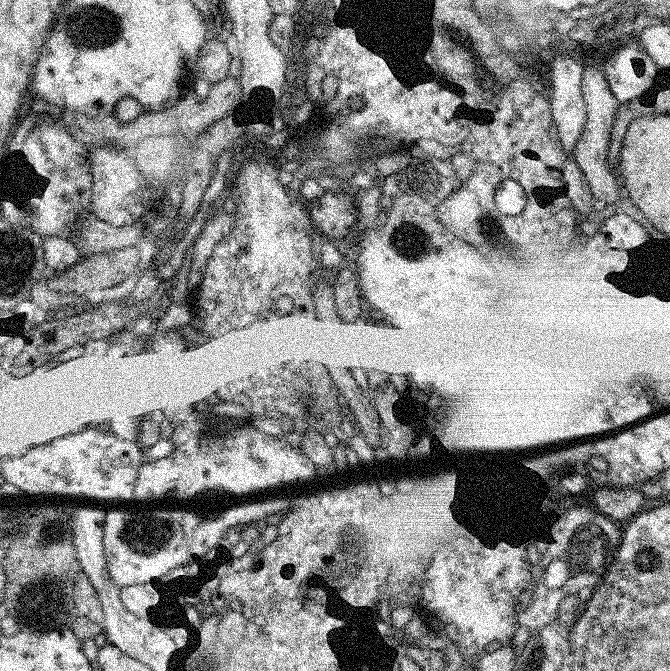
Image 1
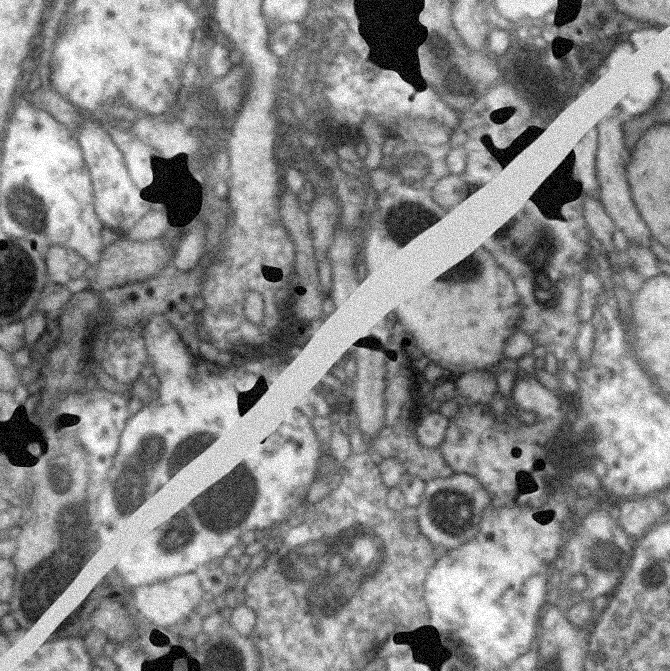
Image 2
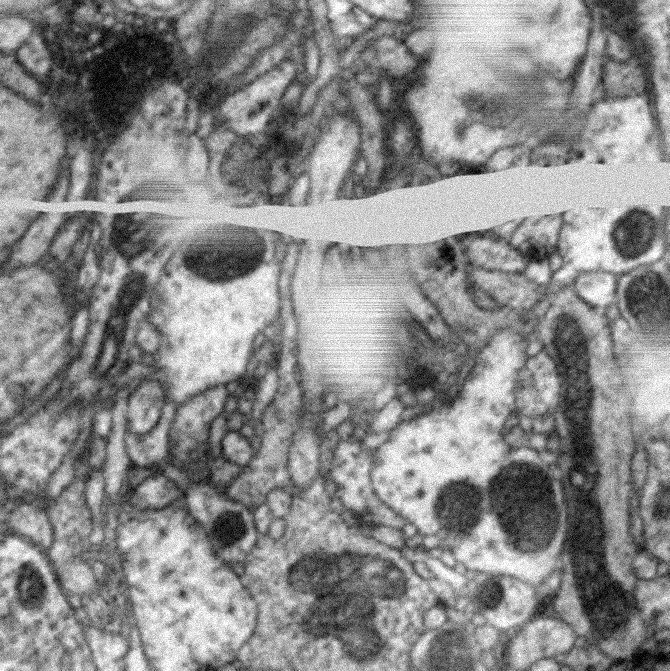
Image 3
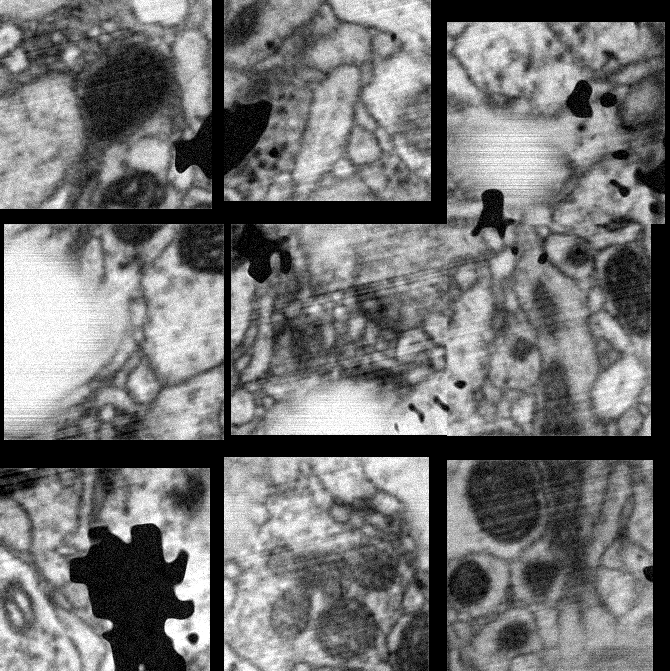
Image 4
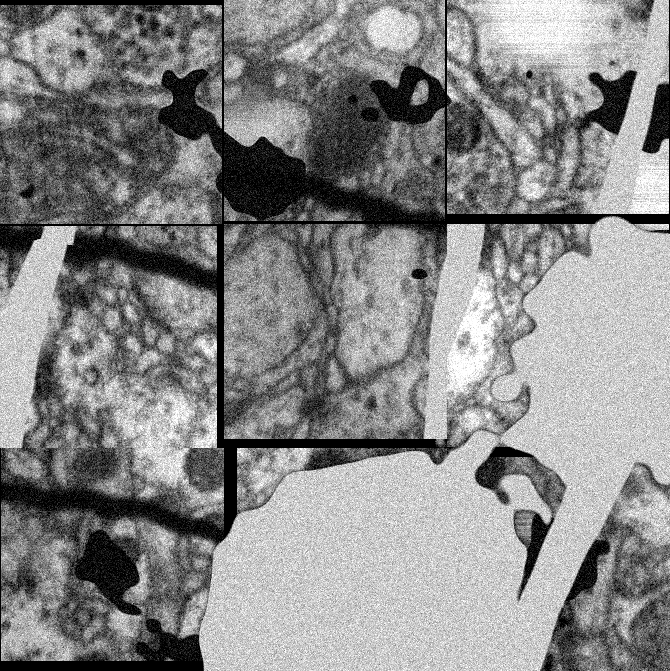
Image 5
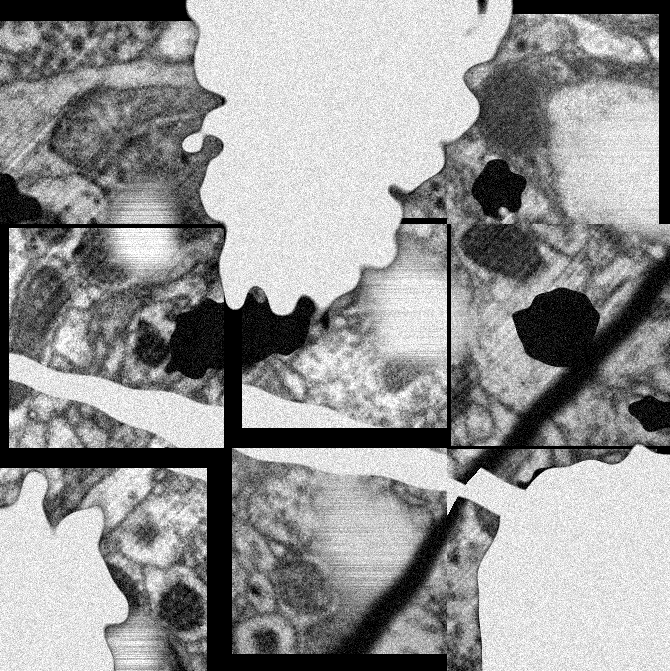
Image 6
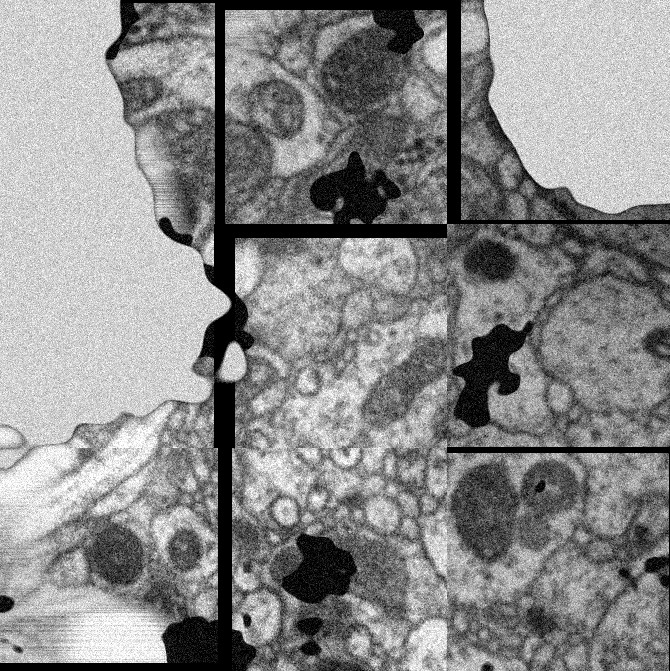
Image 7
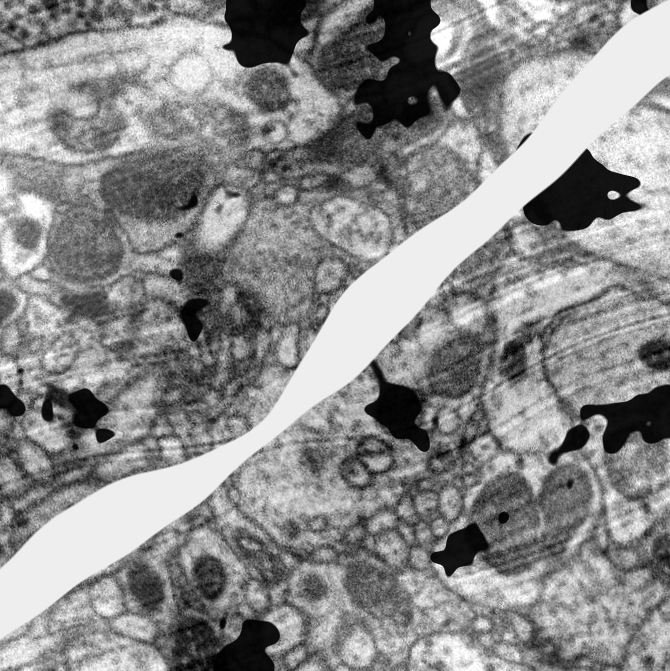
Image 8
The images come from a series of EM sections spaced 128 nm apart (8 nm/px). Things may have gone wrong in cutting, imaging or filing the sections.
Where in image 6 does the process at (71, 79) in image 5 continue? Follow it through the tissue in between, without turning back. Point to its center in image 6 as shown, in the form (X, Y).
(185, 38)

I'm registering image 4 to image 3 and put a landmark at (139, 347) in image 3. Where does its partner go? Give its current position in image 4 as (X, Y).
(143, 327)

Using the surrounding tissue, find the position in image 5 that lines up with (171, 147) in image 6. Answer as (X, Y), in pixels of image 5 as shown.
(65, 166)

